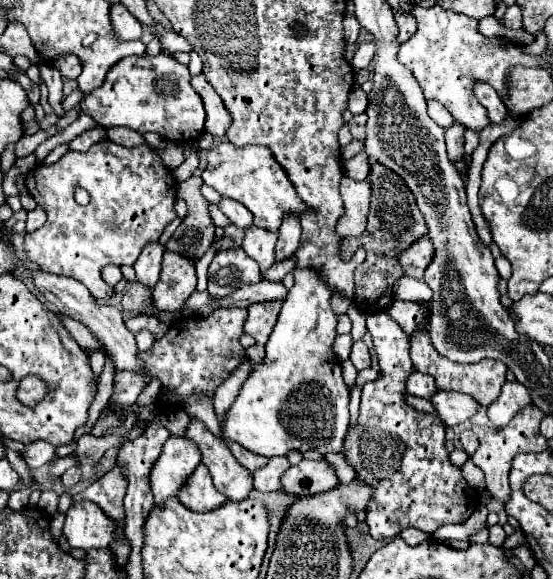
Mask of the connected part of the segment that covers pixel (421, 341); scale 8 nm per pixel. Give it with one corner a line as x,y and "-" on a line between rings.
427,327
425,329
419,329
419,331
415,331
411,335
411,361
413,361
415,371
421,371
425,375
431,375
435,379
435,383
437,383
439,389
467,393
473,399
477,399
483,407
489,407
489,403
497,399
497,395
499,395
499,391
501,391
503,383
505,383
505,373
507,373
505,363
495,361
495,359
483,359
483,361
473,363
473,365
459,365
459,363
453,363
453,361
445,359
433,347

